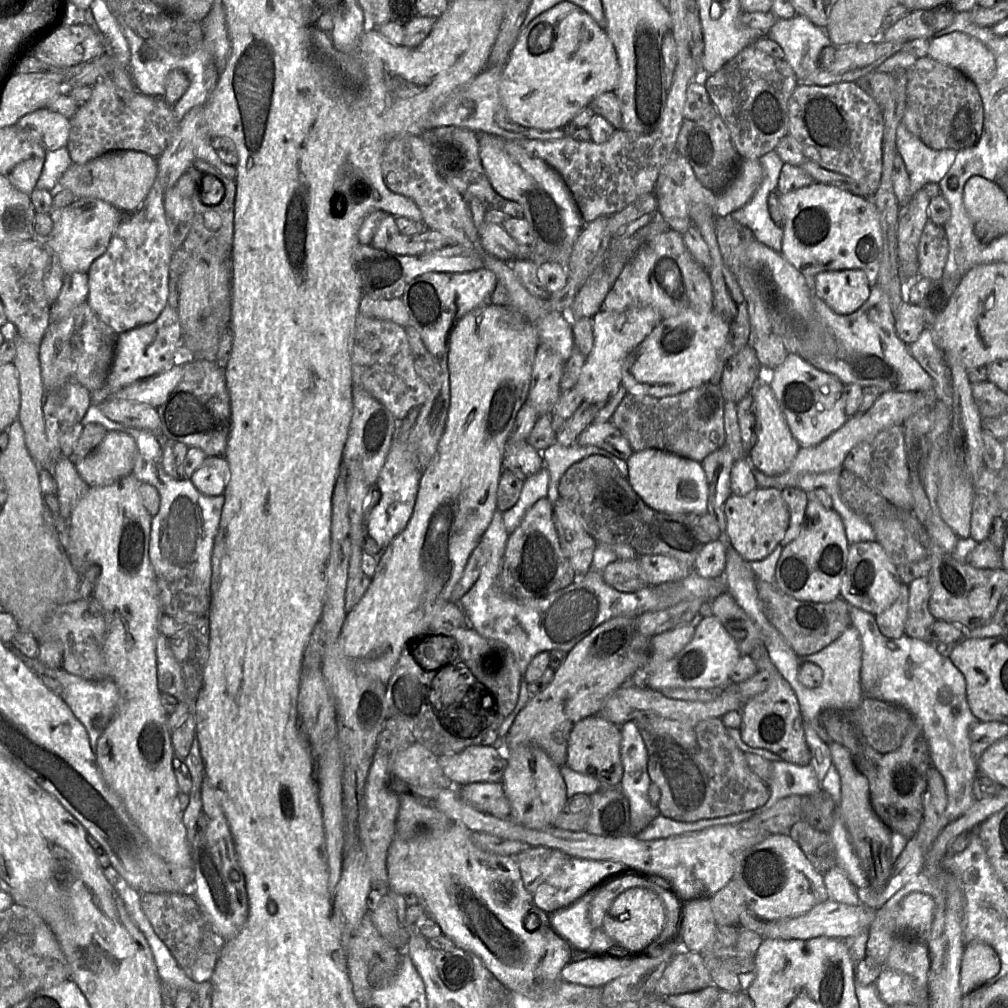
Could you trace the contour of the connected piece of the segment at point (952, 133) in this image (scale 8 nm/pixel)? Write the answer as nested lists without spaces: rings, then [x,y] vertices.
[[[929,56],[917,58],[915,63],[906,70],[906,75],[906,103],[917,116],[921,141],[933,150],[955,150],[957,153],[976,146],[982,136],[984,110],[975,83],[958,69]]]

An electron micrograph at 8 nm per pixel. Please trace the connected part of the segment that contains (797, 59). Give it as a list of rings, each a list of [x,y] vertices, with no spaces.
[[[807,17],[778,19],[767,36],[785,52],[785,59],[795,71],[798,82],[816,70],[821,50],[832,44],[826,31],[815,26]]]

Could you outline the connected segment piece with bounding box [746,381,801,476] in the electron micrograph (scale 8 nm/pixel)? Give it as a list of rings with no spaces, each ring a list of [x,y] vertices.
[[[759,381],[751,395],[756,416],[756,433],[755,443],[746,457],[755,470],[767,476],[781,475],[789,469],[801,445],[792,435],[769,383]]]

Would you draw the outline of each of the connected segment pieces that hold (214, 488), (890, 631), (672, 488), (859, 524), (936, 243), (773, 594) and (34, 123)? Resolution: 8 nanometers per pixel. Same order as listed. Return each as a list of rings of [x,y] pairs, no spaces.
[[[224,456],[207,457],[189,479],[199,492],[207,496],[224,494],[230,476],[230,467]]]
[[[902,584],[897,599],[887,609],[875,616],[877,626],[885,637],[895,639],[905,634],[908,600],[908,585]]]
[[[645,449],[634,451],[627,459],[628,480],[634,491],[651,508],[666,513],[707,513],[709,483],[701,462],[673,453]]]
[[[839,488],[839,496],[832,496],[832,509],[834,509],[841,517],[844,527],[846,537],[849,543],[857,543],[861,541],[874,541],[877,539],[876,533],[872,528],[870,521],[855,512],[853,512],[842,500],[840,495]]]
[[[928,220],[918,245],[918,272],[924,279],[936,281],[944,273],[948,257],[948,239],[944,226]]]
[[[756,581],[764,613],[799,658],[812,655],[838,639],[851,625],[849,604],[841,597],[829,603],[797,600],[781,591],[774,582]]]
[[[47,108],[23,116],[15,127],[28,133],[46,152],[65,147],[70,134],[69,120]]]

